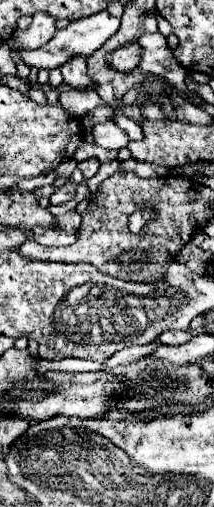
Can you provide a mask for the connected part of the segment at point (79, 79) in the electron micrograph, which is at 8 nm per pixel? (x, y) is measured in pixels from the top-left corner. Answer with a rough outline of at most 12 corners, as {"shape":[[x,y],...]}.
{"shape":[[87,58],[61,66],[63,82],[77,92],[97,90],[87,74]]}

